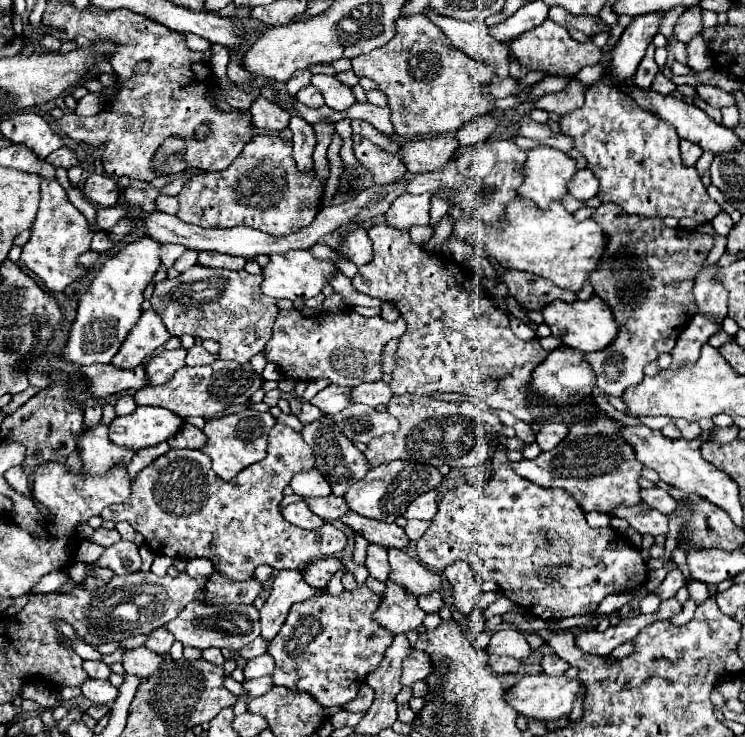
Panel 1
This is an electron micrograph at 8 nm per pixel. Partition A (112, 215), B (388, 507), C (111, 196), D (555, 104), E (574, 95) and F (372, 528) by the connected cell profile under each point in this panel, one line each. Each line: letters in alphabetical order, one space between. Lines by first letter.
A
B
C
D E
F

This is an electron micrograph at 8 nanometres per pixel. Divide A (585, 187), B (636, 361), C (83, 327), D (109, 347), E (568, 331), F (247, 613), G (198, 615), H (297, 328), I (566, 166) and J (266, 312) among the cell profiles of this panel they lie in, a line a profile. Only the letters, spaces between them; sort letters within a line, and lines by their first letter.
A
B
C D
E
F G
H
I
J

